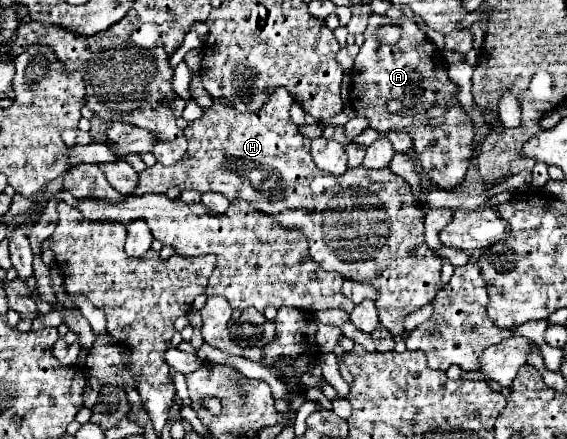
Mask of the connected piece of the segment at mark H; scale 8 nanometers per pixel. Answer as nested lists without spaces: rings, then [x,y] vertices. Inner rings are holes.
[[[277,88],[277,90],[269,96],[265,108],[263,108],[259,114],[239,114],[239,112],[235,112],[233,108],[229,108],[223,100],[215,100],[213,106],[203,114],[203,120],[201,120],[201,122],[191,122],[191,130],[187,130],[187,134],[191,134],[191,138],[189,138],[189,148],[187,148],[185,156],[183,156],[177,164],[171,164],[171,166],[163,166],[163,164],[157,162],[155,166],[145,168],[145,170],[139,174],[139,186],[137,186],[135,194],[137,194],[137,196],[149,194],[149,192],[161,192],[161,194],[165,194],[165,192],[167,192],[169,188],[173,188],[173,186],[177,186],[177,188],[181,188],[181,190],[183,190],[183,188],[193,188],[193,190],[199,190],[199,192],[211,192],[211,190],[215,190],[215,192],[225,194],[229,200],[235,200],[235,198],[247,200],[253,208],[257,208],[257,212],[265,212],[265,214],[277,216],[277,222],[279,222],[283,228],[301,230],[301,232],[303,232],[303,236],[305,236],[307,242],[309,242],[311,258],[317,260],[317,264],[319,264],[323,270],[329,270],[329,272],[335,270],[335,272],[341,274],[343,278],[351,278],[351,280],[355,280],[355,282],[371,284],[371,286],[379,292],[379,298],[375,300],[375,308],[377,308],[377,312],[379,312],[379,324],[385,326],[393,336],[401,336],[401,334],[405,332],[405,324],[403,324],[403,322],[405,322],[405,316],[409,316],[411,312],[415,312],[415,310],[419,310],[421,306],[429,304],[429,302],[435,298],[435,294],[439,292],[441,258],[439,258],[431,248],[427,248],[427,244],[425,244],[425,240],[423,240],[423,236],[425,236],[425,230],[423,230],[423,218],[425,218],[425,214],[421,212],[419,202],[417,202],[417,198],[413,196],[413,190],[411,190],[411,186],[407,184],[407,180],[401,178],[401,176],[397,176],[397,174],[393,174],[389,168],[367,170],[367,168],[361,168],[361,166],[359,166],[359,168],[347,168],[347,172],[345,172],[343,176],[317,174],[317,166],[315,166],[315,162],[313,162],[313,158],[311,158],[311,152],[309,152],[311,140],[305,138],[305,136],[299,132],[299,128],[293,126],[291,120],[289,120],[289,108],[291,108],[291,104],[293,104],[293,98],[289,96],[289,92],[287,92],[285,88]],[[203,124],[209,126],[207,134],[201,134],[203,130],[199,130]]]

